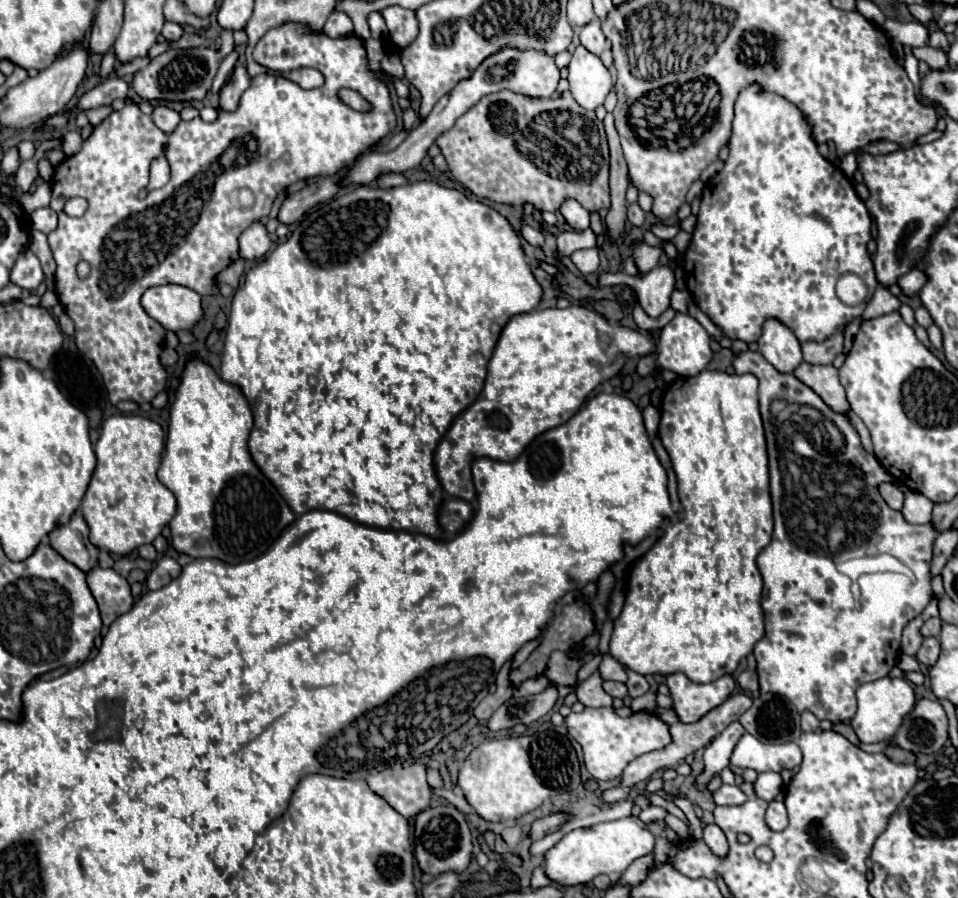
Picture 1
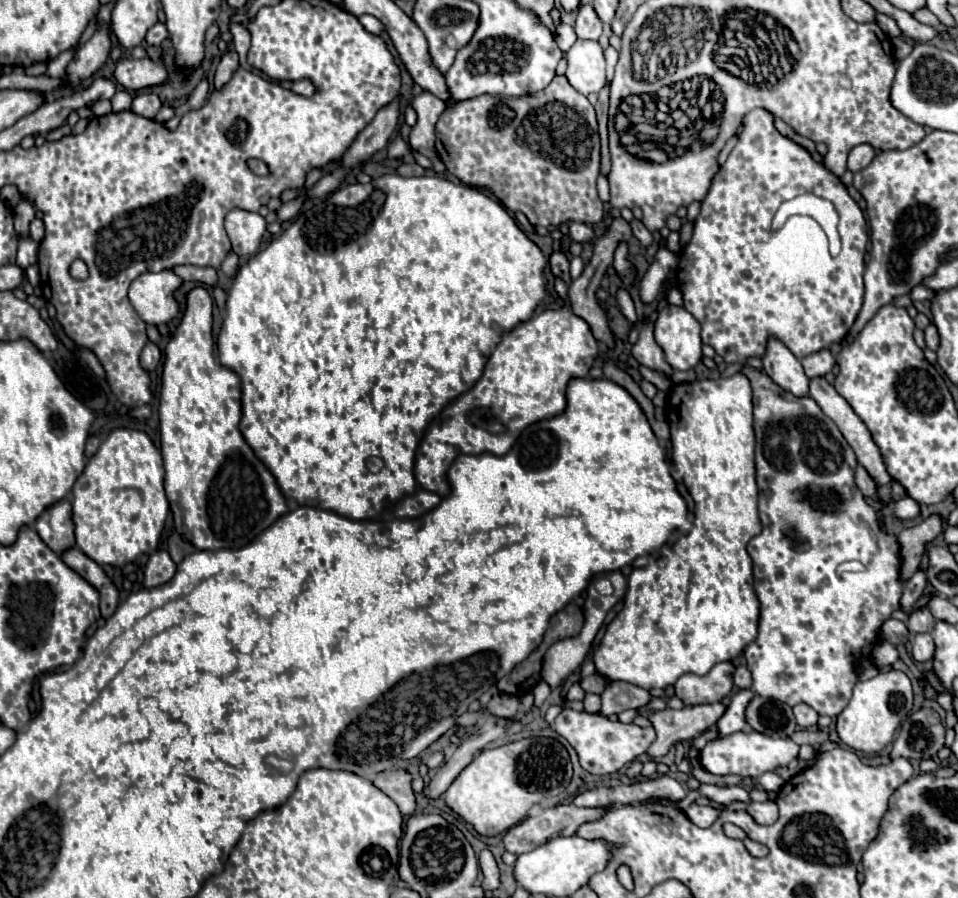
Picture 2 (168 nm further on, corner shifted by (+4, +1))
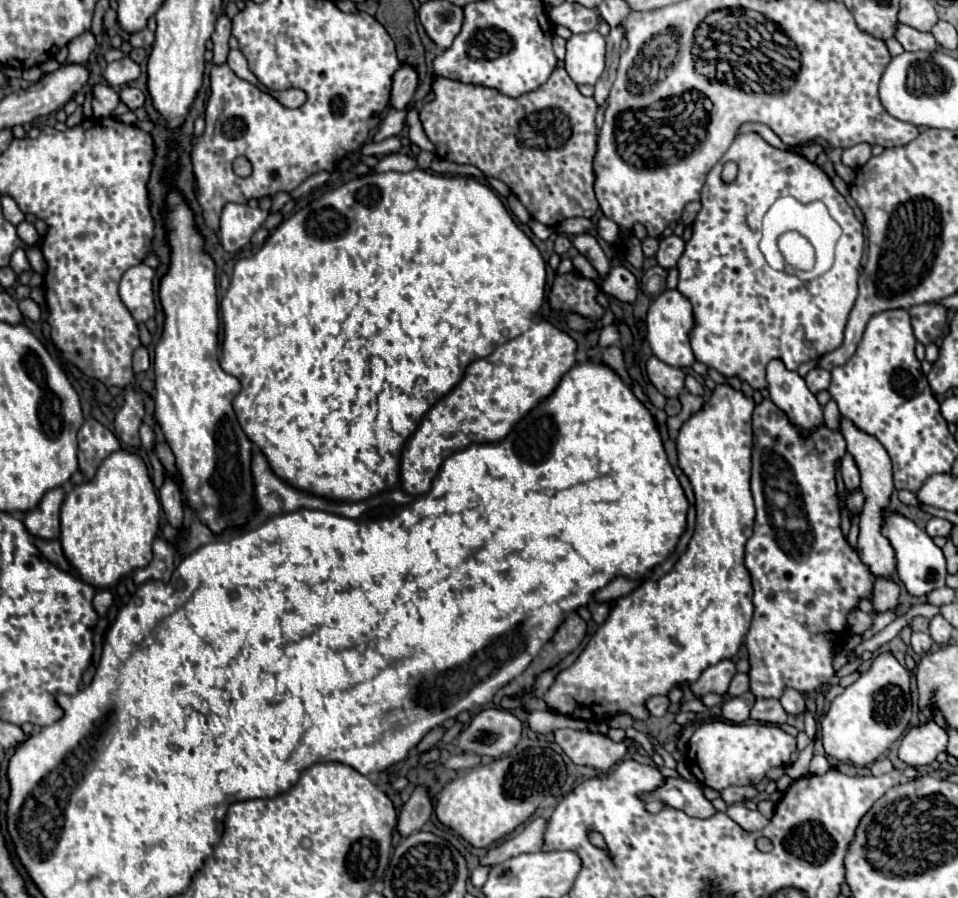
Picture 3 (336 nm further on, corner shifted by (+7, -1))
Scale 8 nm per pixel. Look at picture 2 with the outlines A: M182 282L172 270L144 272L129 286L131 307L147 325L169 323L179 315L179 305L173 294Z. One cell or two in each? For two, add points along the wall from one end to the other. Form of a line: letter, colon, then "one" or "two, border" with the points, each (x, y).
A: one

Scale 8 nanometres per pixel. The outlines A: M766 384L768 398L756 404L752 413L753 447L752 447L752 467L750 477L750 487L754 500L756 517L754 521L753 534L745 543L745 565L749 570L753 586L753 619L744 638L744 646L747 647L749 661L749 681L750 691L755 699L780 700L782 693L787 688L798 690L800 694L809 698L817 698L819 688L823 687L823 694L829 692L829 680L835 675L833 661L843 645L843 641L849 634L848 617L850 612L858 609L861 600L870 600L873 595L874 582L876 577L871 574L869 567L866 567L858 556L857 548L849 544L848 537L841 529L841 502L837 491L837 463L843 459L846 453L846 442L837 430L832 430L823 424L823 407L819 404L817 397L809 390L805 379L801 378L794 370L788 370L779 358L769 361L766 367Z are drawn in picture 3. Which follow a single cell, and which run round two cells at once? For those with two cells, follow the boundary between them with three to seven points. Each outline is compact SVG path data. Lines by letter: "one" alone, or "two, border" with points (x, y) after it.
A: two, border (768, 396), (803, 431), (809, 432), (822, 423)

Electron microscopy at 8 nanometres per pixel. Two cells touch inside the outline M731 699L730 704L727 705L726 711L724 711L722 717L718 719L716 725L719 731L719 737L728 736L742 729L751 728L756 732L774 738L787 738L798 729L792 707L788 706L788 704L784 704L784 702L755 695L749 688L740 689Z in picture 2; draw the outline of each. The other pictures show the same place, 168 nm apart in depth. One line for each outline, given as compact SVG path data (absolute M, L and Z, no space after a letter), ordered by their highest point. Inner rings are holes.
M742 688L732 696L730 704L727 705L726 711L718 719L716 725L719 737L728 736L734 734L734 732L749 728L745 711L754 695L749 688Z
M754 695L745 711L749 728L771 737L787 738L798 729L792 707Z

